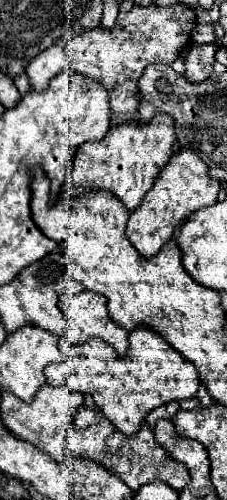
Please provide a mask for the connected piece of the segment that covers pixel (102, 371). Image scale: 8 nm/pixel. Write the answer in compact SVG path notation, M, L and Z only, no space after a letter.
M136 327L130 331L130 347L126 355L118 357L118 353L100 337L90 337L82 345L71 345L60 338L58 347L65 354L64 359L60 363L46 365L46 383L90 393L94 403L102 409L106 419L116 425L116 429L126 435L134 435L152 409L168 401L192 399L200 387L196 367L162 339L164 337L150 327Z

